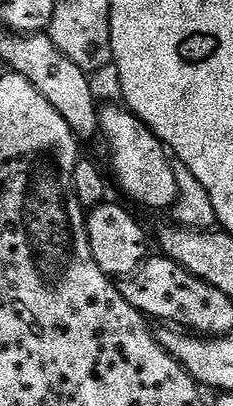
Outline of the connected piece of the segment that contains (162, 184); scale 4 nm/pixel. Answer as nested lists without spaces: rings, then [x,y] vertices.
[[[103,105],[98,115],[98,134],[106,141],[110,153],[113,185],[115,182],[136,205],[146,210],[169,211],[180,193],[176,188],[175,163],[160,139],[136,115],[118,106]]]

